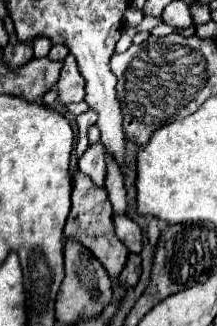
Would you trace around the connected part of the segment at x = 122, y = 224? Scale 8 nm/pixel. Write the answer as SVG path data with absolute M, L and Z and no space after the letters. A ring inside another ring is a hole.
M113 214L113 224L115 224L117 238L127 246L127 250L139 254L143 248L141 228L133 220L129 220L127 216L121 216L121 214Z

